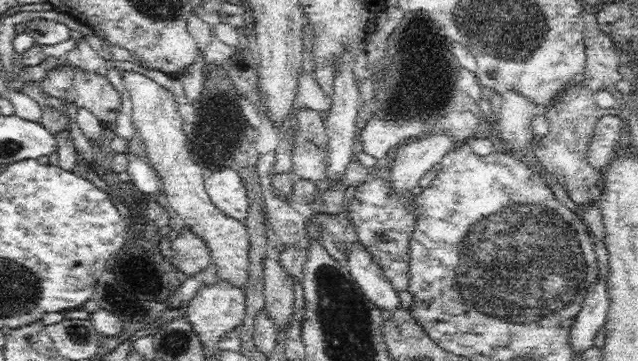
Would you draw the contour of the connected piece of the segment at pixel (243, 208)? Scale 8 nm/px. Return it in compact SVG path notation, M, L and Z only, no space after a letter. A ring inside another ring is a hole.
M232 167L214 171L205 179L205 188L212 203L227 216L242 222L249 210L247 189Z

